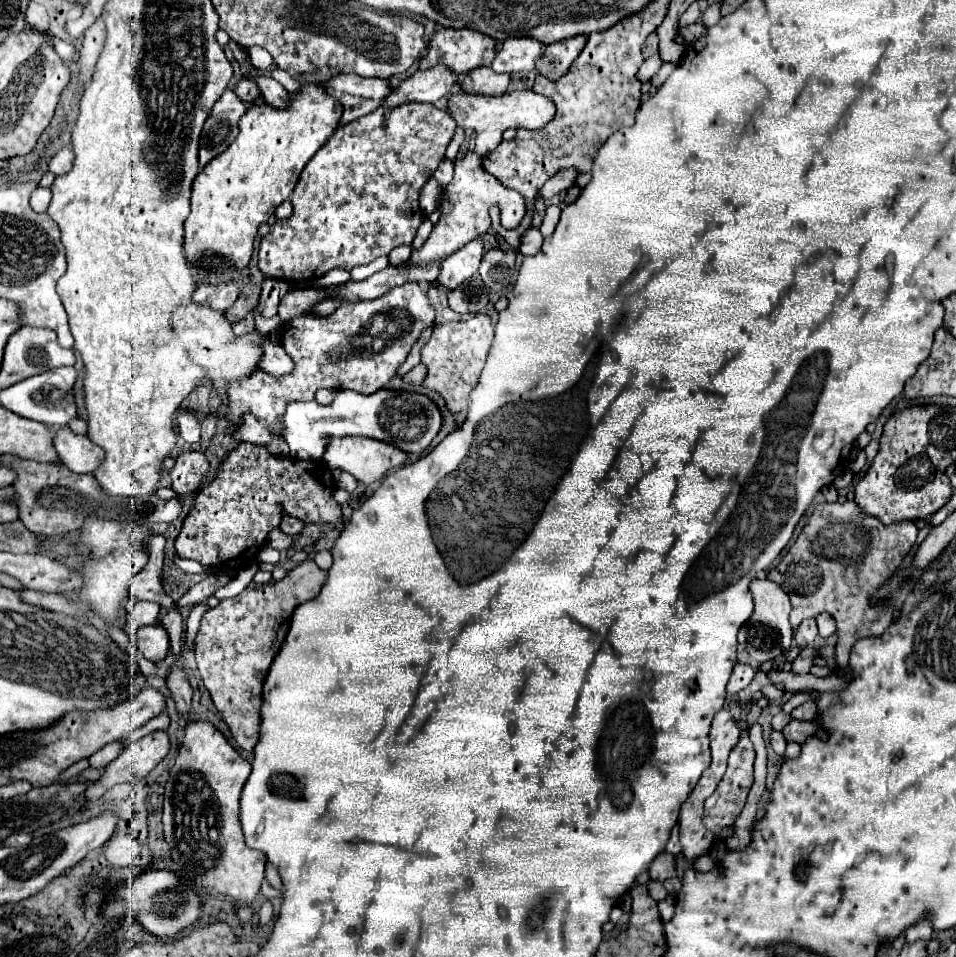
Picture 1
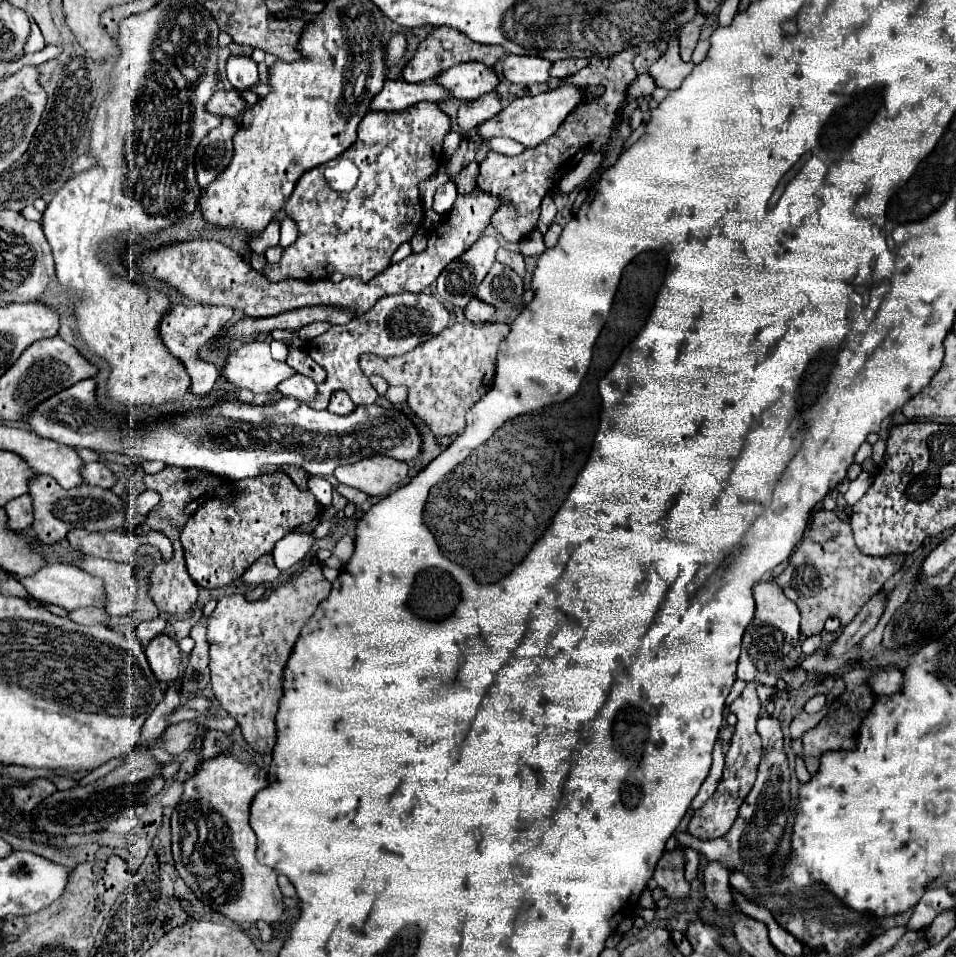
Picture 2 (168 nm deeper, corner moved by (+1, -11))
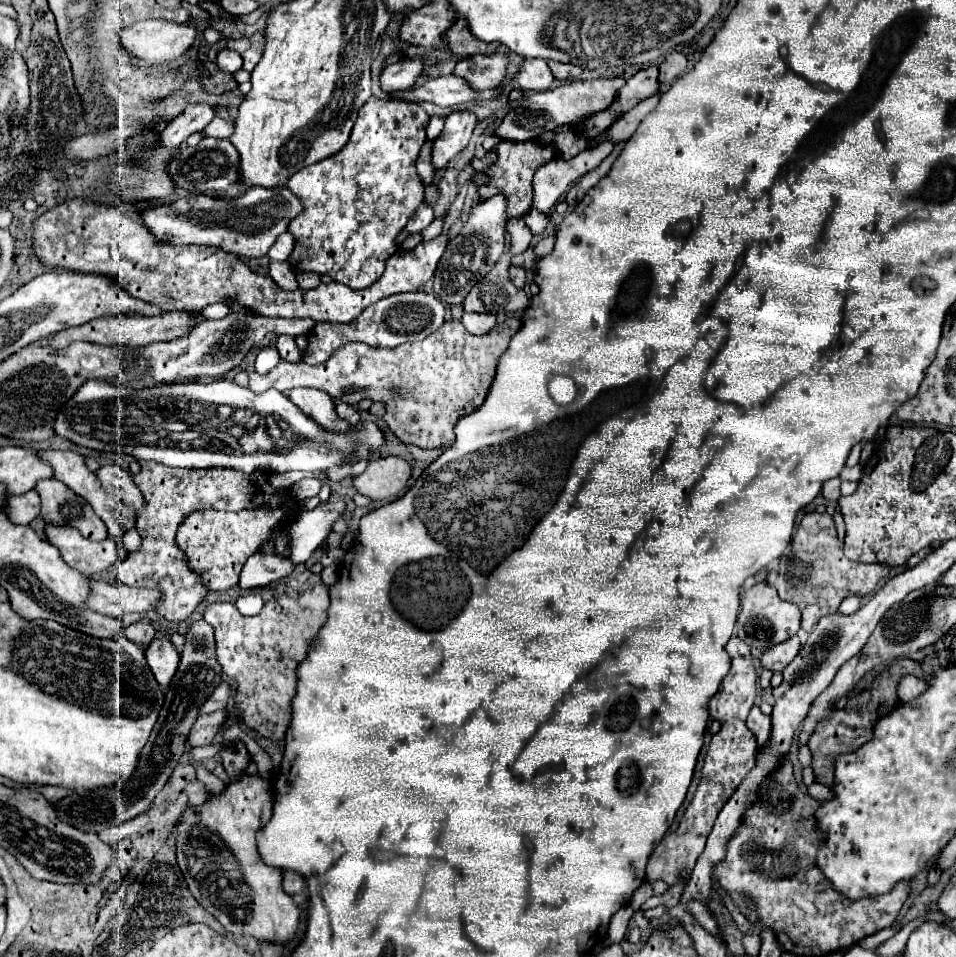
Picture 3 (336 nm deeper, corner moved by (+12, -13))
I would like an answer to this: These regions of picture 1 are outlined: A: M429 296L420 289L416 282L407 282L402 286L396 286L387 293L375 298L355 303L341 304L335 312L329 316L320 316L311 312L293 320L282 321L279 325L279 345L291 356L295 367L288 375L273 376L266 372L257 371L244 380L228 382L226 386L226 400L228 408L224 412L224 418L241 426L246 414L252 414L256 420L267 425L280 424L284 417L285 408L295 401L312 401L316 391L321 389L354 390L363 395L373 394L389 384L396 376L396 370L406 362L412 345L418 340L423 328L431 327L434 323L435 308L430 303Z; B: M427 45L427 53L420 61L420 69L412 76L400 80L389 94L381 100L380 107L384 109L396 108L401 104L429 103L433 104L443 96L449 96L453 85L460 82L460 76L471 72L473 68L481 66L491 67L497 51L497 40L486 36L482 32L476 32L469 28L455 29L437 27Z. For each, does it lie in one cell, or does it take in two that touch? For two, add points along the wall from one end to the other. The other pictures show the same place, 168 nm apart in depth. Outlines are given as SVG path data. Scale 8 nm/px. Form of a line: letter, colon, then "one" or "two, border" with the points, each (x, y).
A: one
B: two, border (420, 69), (443, 64), (459, 76)

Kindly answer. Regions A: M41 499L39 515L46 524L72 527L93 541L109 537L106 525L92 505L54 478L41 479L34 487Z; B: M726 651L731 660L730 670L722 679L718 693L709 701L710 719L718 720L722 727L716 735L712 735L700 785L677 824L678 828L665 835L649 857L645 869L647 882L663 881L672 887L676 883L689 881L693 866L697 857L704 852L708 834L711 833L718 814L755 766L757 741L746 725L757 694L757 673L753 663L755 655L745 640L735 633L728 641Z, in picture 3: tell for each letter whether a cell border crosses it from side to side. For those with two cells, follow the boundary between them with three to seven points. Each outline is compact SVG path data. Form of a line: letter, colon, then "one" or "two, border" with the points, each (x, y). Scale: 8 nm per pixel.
A: one
B: one

